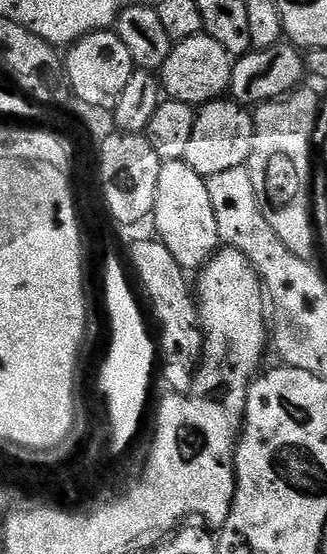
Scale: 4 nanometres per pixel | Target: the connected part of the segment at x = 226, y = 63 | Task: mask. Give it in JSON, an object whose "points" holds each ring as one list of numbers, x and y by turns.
{"points":[[202,34,200,36,192,36,186,40,178,40,176,43,174,43,173,49,169,51,167,62,159,69,159,83,163,89,164,95,170,100,178,100,184,104,192,104,194,106,210,104,212,100,222,99,222,97,229,92,229,83,231,82,231,74,233,73,233,61,234,57,229,56,227,54,227,50,223,50,223,46,219,46,219,42,215,42,215,38,211,38,210,36]]}

